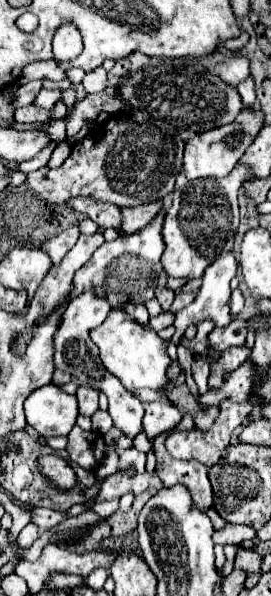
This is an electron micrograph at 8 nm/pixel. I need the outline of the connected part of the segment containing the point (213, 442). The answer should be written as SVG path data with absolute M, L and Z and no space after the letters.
M222 400L222 402L220 402L220 416L216 418L216 422L214 422L206 432L202 432L202 430L198 430L198 428L192 428L192 430L172 430L172 432L168 434L168 438L166 438L164 444L166 444L168 452L176 459L198 460L198 462L202 462L202 464L206 464L206 466L212 466L212 464L216 464L216 462L222 458L222 454L226 452L226 446L230 444L230 434L232 434L232 430L238 428L238 426L242 426L242 420L246 420L246 416L250 416L252 408L254 408L254 404L250 404L250 402L234 404L234 402L230 402L230 400Z

